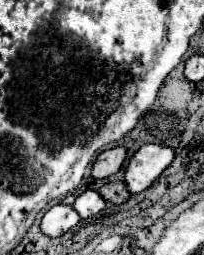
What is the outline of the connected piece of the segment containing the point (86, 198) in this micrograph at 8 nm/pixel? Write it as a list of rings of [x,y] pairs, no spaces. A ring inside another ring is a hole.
[[[85,190],[75,202],[73,208],[81,218],[91,218],[95,214],[99,214],[107,204],[103,202],[103,198],[99,198],[99,194],[95,190]]]

